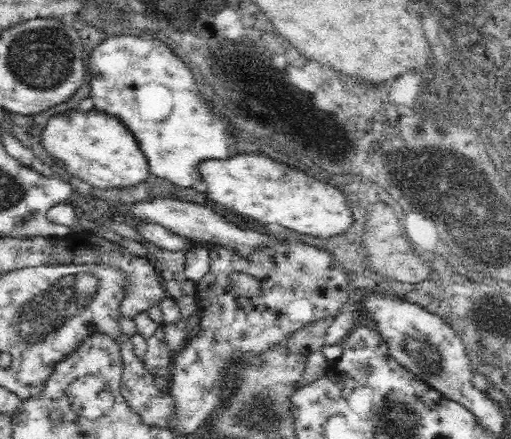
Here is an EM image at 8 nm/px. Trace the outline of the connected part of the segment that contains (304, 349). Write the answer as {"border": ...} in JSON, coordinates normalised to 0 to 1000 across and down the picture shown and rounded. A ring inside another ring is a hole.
{"border":[[[626,727],[575,754],[560,777],[562,793],[595,813],[628,797],[648,729]]]}

